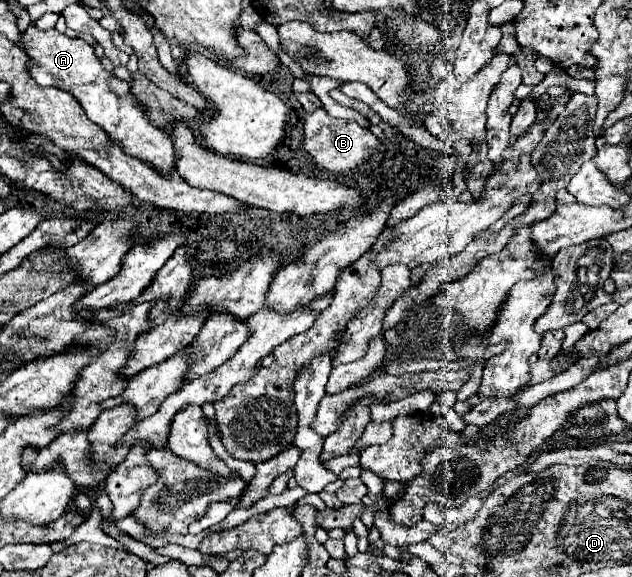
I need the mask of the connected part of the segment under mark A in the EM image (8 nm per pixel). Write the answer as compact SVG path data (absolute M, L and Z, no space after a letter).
M32 21L28 29L20 33L20 43L24 45L24 51L30 57L28 71L30 75L34 75L38 85L70 91L86 111L88 119L100 125L114 141L118 141L126 153L148 161L162 173L174 169L174 149L168 133L150 125L150 121L144 117L142 107L130 95L128 83L116 79L112 71L106 71L102 61L96 57L94 49L86 41L70 39L56 29L42 31Z

